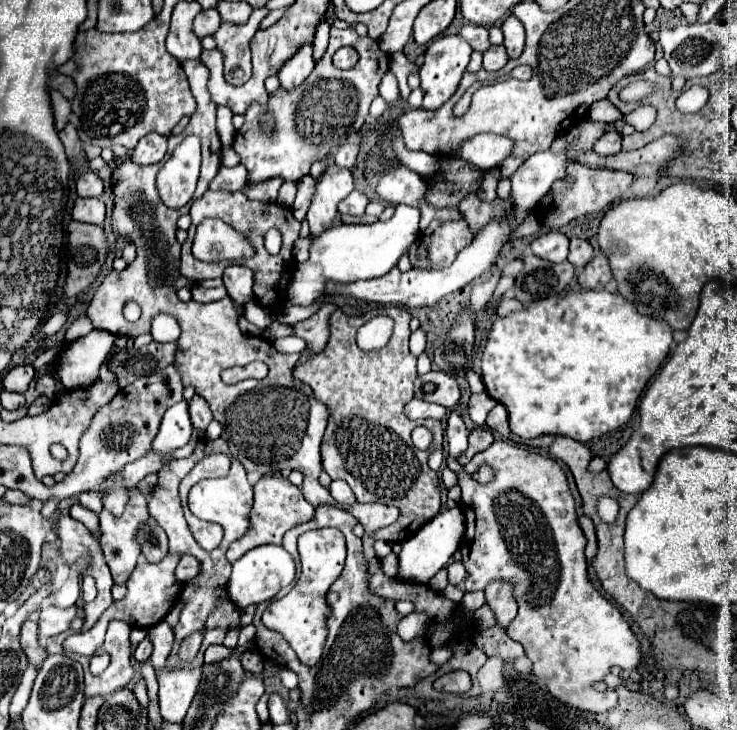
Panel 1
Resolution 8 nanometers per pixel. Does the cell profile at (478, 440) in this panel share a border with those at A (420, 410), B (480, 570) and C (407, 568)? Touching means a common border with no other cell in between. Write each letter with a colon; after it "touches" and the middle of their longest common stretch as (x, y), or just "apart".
A: apart
B: touches (480, 452)
C: apart

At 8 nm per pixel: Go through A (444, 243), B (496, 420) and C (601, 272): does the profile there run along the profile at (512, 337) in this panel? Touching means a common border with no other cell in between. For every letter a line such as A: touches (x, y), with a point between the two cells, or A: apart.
A: apart
B: touches (507, 416)
C: touches (592, 289)

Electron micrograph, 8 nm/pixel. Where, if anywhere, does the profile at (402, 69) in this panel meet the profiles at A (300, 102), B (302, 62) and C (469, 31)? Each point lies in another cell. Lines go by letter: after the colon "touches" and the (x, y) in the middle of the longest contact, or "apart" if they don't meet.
A: touches (389, 61)
B: apart
C: apart

